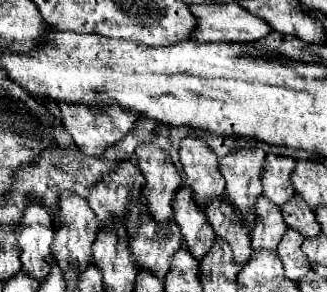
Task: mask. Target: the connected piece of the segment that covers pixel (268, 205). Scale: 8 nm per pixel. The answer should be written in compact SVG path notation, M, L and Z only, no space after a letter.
M259 195L255 203L255 227L253 227L253 249L277 249L283 233L287 231L287 225L283 223L281 209L275 207L267 197Z

